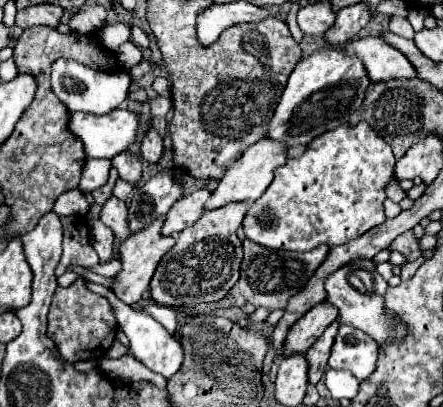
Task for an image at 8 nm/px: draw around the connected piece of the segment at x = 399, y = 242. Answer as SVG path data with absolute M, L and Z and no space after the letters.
M408 230L408 232L404 232L404 234L400 234L396 240L392 240L392 244L388 246L388 250L392 252L392 250L398 250L398 252L402 252L404 256L406 256L406 260L410 262L410 260L416 260L416 258L420 258L420 248L418 248L418 238L414 236L414 232L412 230Z

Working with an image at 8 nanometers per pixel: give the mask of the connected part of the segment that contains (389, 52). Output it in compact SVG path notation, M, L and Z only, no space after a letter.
M358 38L346 46L348 56L360 56L368 68L372 82L386 82L392 78L418 78L414 64L384 38Z

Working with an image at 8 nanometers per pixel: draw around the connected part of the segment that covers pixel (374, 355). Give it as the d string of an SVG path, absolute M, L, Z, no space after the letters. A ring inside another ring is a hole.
M342 324L332 346L328 366L334 370L348 370L360 382L368 380L376 368L380 346L358 328Z

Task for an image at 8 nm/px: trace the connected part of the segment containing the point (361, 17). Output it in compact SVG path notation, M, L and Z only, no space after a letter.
M358 2L358 4L342 8L336 14L334 26L326 32L326 40L332 44L342 44L354 38L368 24L370 16L372 16L372 10L370 10L370 4L366 2Z

